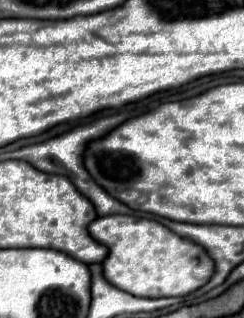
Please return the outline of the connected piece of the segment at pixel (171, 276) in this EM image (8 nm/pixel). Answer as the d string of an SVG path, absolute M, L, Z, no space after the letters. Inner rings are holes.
M119 214L103 216L91 222L89 234L109 248L109 256L103 262L105 278L133 296L187 296L205 286L215 274L215 262L203 246L171 232L157 220Z

